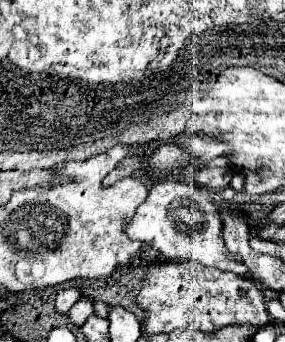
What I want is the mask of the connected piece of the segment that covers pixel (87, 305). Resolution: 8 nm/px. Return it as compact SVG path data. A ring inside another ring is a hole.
M80 298L70 310L68 310L68 318L74 326L82 326L86 322L86 318L90 318L90 314L94 312L94 300L92 298Z

